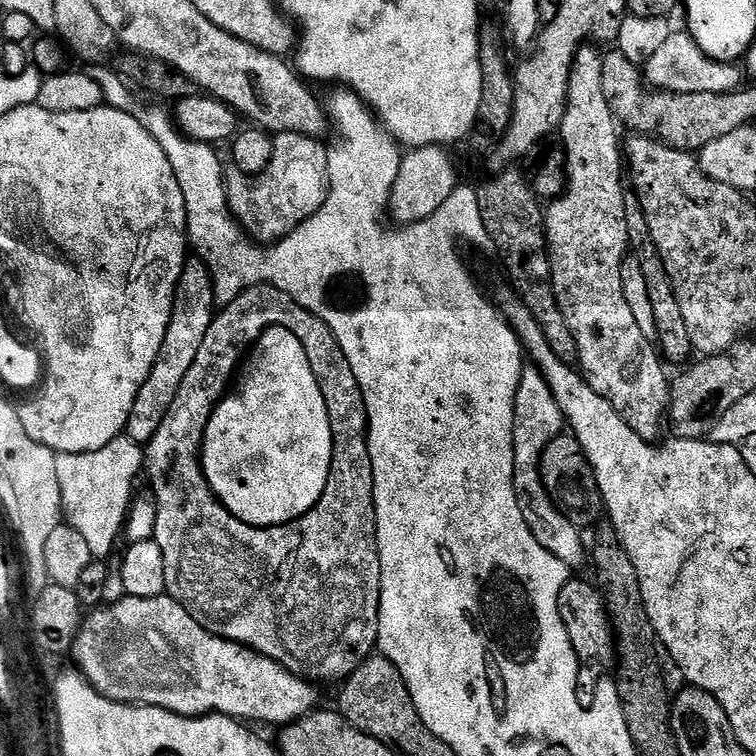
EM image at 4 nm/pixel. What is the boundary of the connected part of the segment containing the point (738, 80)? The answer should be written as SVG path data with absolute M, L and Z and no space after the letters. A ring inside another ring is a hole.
M669 31L666 42L643 65L642 75L651 87L662 92L678 94L718 94L719 92L738 92L745 83L743 71L732 62L710 58L698 46L698 42L687 32Z

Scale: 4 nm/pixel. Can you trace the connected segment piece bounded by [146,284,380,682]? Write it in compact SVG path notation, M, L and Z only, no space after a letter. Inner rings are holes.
M272 284L245 288L212 320L181 389L166 418L162 418L162 426L158 426L158 434L154 434L146 446L146 476L152 479L150 491L156 496L154 539L166 562L165 593L174 597L206 631L241 644L243 648L261 652L309 682L347 678L373 655L380 621L380 555L376 545L376 503L368 415L354 370L328 324L298 306L285 291ZM270 328L284 328L297 334L306 349L330 417L332 456L326 490L308 515L276 528L254 528L234 518L212 493L204 477L202 449L206 426L229 391L232 374L235 370L237 373L245 354Z

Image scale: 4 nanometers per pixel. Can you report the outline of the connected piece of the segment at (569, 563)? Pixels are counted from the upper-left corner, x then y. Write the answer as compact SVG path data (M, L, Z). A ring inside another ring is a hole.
M535 366L525 367L514 406L514 494L518 498L518 510L522 510L522 518L526 518L526 526L530 526L534 538L550 550L552 558L562 558L563 567L575 570L586 564L586 540L584 544L581 529L576 528L558 506L554 506L540 477L540 455L565 428L562 410L543 374Z

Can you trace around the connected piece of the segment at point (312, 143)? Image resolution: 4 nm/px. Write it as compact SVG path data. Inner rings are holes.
M281 132L272 141L274 154L270 158L270 166L262 170L256 176L247 176L235 166L227 169L224 178L224 187L228 189L228 209L231 210L240 227L261 246L277 244L285 240L300 224L306 224L317 215L320 207L328 197L328 154L329 149L324 148L323 139L307 136L306 134L294 134L293 132Z

